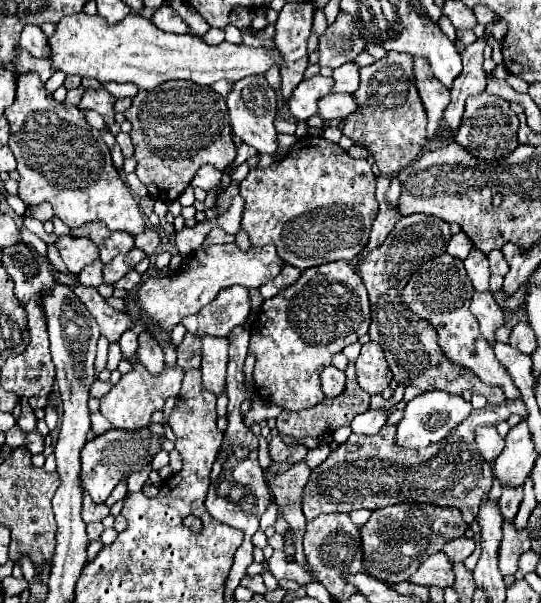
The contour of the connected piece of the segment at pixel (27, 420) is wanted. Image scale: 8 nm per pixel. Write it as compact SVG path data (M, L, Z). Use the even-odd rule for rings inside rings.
M21 400L21 416L19 416L19 420L17 420L17 426L21 428L21 430L25 430L25 432L33 432L35 428L37 428L37 418L35 418L35 414L33 414L33 408L29 406L29 402L27 400Z

